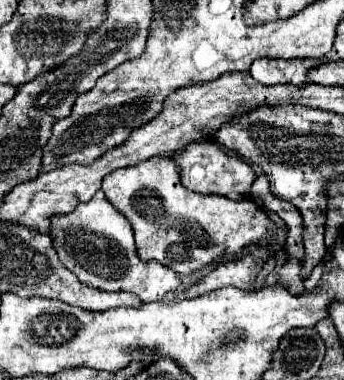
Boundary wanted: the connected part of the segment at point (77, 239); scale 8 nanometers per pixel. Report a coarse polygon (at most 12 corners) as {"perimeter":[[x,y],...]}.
{"perimeter":[[103,190],[61,216],[53,248],[89,288],[155,302],[181,286],[137,258]]}

